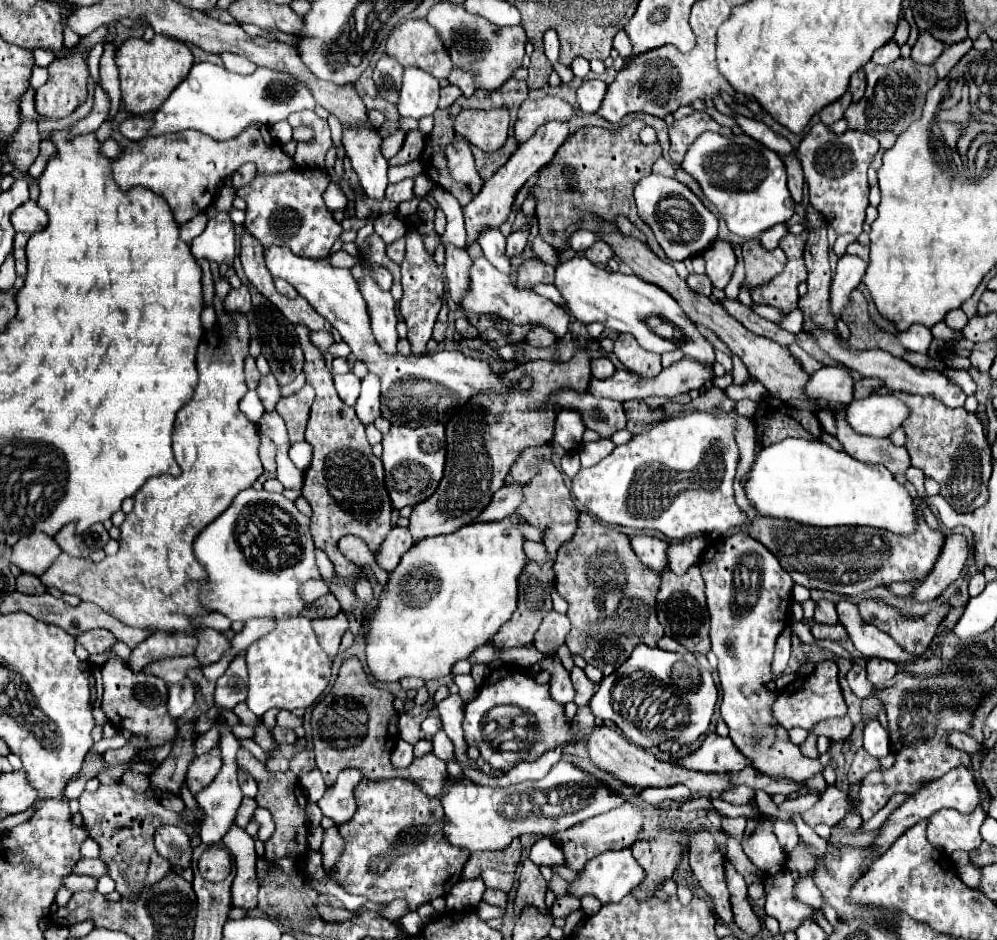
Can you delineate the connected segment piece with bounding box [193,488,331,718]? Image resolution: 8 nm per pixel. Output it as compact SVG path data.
M243 490L239 492L231 506L215 518L195 540L193 550L199 564L207 572L207 584L201 590L201 602L215 612L225 614L231 620L251 620L251 618L271 618L275 628L253 642L247 648L247 670L249 670L249 696L247 706L259 718L271 710L295 710L311 706L329 684L331 660L319 646L319 638L311 626L311 618L303 616L305 600L299 594L299 586L311 578L321 580L317 562L315 562L315 544L311 538L311 518L305 516L293 500L283 494L271 494L265 490Z

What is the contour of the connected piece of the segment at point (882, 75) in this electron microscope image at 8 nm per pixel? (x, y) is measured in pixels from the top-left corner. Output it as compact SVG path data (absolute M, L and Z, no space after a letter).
M899 58L889 66L877 66L873 62L865 64L867 90L863 100L851 104L845 112L849 130L859 132L881 132L881 144L891 144L899 134L907 130L911 122L921 116L925 94L929 90L929 80L919 76L919 66L911 58Z

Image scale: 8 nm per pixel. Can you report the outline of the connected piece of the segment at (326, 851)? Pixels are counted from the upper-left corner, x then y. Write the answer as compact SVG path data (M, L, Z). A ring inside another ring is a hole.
M337 828L325 830L325 840L323 840L323 846L321 846L321 854L323 854L323 868L327 872L331 872L329 868L335 864L335 860L341 858L341 852L343 852L343 838L341 838L339 830Z

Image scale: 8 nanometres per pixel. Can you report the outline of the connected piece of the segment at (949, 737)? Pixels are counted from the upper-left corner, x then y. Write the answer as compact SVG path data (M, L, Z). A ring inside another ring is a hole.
M947 732L945 734L945 740L947 740L947 744L951 744L953 748L963 750L963 752L981 750L981 744L977 740L973 740L971 736L967 736L965 732Z

